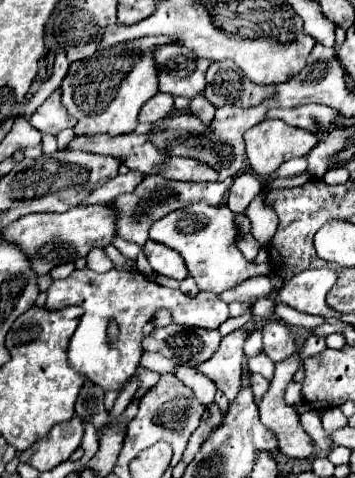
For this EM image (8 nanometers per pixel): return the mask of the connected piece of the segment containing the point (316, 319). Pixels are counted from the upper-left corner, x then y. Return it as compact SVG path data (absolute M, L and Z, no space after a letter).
M273 288L267 296L271 300L275 300L275 309L280 309L280 314L276 314L284 323L291 326L301 326L304 328L313 328L324 324L325 318L318 315L309 315L300 313L297 310L277 301L277 289Z

